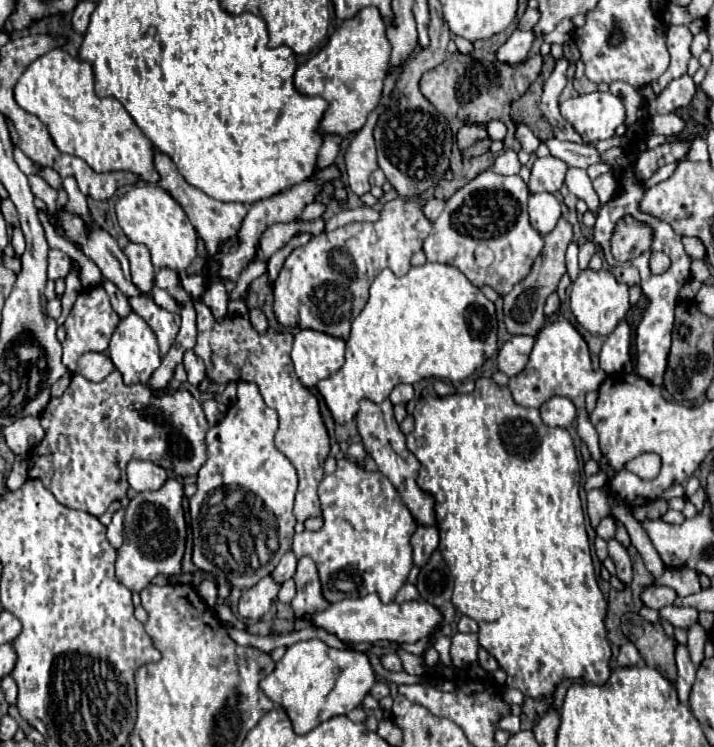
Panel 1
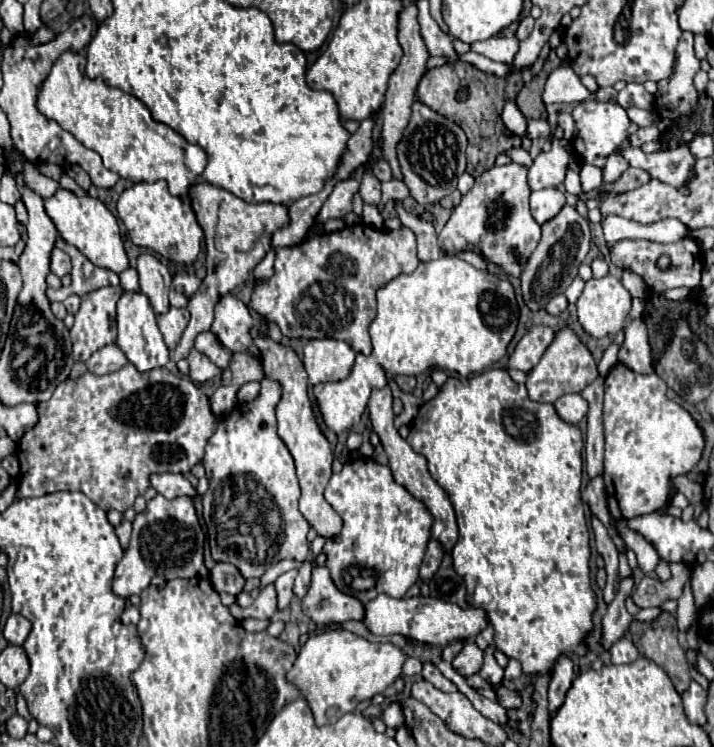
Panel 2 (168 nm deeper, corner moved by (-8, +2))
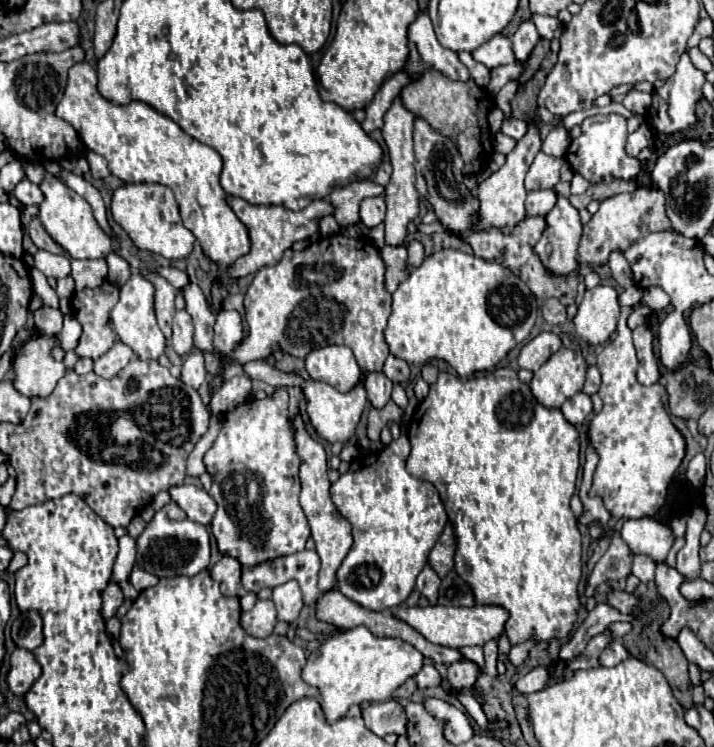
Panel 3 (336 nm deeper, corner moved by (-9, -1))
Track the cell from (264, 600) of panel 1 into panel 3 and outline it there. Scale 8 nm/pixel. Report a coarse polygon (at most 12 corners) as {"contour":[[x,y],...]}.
{"contour":[[258,600],[240,624],[256,638],[276,624],[274,602]]}

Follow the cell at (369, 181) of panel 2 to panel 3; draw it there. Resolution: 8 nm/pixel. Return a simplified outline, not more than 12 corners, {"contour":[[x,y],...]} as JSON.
{"contour":[[384,194],[364,198],[360,218],[368,228],[386,214]]}

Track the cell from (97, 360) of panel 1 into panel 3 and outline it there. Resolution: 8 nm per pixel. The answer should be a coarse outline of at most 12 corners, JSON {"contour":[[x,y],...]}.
{"contour":[[116,342],[94,362],[94,372],[114,378],[132,360],[134,352]]}

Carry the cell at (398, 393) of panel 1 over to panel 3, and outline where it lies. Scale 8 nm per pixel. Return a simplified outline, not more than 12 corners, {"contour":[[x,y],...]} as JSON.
{"contour":[[388,356],[382,372],[394,384],[410,380],[410,366]]}

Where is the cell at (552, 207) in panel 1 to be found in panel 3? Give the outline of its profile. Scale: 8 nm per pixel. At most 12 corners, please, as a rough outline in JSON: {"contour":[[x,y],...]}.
{"contour":[[534,190],[526,198],[528,216],[546,216],[558,196],[554,190]]}

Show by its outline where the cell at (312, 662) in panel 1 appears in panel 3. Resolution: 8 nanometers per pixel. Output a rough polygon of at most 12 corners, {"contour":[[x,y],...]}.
{"contour":[[356,626],[310,652],[326,722],[382,702],[422,668],[400,638]]}

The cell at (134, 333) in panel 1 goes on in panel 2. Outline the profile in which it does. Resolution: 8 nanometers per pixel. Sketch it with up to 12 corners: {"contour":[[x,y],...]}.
{"contour":[[145,293],[117,301],[117,345],[139,369],[169,361]]}

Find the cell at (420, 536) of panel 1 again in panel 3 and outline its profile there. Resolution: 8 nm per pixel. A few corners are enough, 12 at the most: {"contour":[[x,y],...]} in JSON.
{"contour":[[430,568],[418,574],[416,590],[436,604],[440,576]]}

